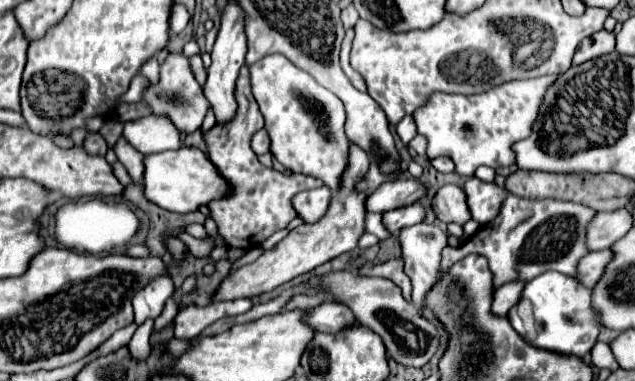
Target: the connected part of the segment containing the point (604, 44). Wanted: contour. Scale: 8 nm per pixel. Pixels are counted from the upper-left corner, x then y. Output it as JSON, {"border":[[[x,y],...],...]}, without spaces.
{"border":[[[599,30],[593,36],[587,36],[579,44],[573,62],[575,64],[581,64],[585,60],[591,60],[591,58],[597,58],[597,56],[609,54],[613,50],[615,50],[615,34],[613,32],[607,32],[607,30]]]}

